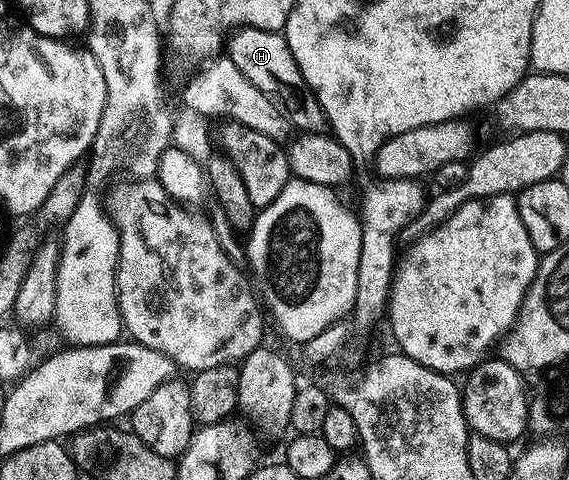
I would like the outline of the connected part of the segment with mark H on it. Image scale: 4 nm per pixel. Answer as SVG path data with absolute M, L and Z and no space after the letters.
M240 28L230 37L229 59L237 66L237 70L241 70L241 74L245 74L245 78L249 78L249 82L253 82L253 86L257 86L262 92L278 101L292 125L300 133L323 134L328 131L327 115L323 112L319 99L305 82L283 32Z

